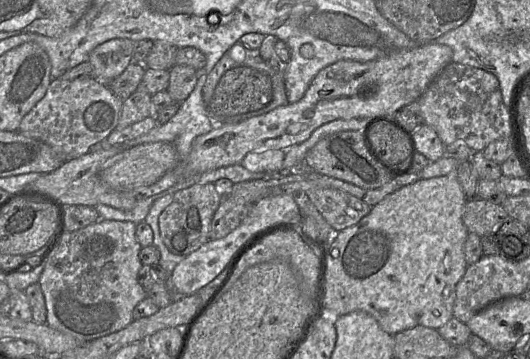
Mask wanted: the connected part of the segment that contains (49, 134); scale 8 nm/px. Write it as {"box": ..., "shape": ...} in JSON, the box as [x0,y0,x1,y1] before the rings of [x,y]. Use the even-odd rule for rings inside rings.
{"box":[18,77,123,161],"shape":[[[92,77],[65,80],[54,78],[45,96],[23,117],[18,132],[49,145],[63,161],[69,161],[85,155],[90,148],[105,140],[117,127],[123,100],[114,95],[107,85],[99,83]]]}

